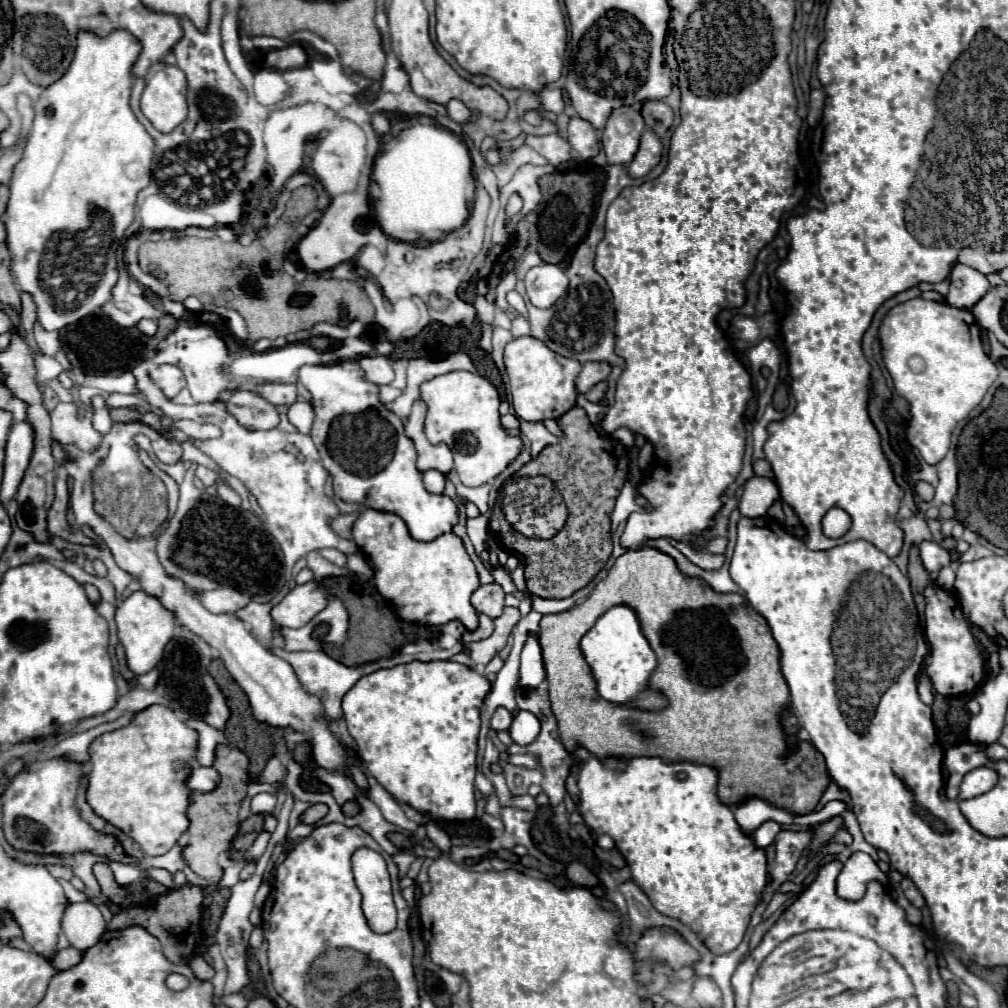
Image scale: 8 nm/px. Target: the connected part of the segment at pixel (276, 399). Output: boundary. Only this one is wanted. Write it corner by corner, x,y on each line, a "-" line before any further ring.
260,383
254,385
254,393
262,395
262,399
270,401
272,405
292,405
296,401
296,385

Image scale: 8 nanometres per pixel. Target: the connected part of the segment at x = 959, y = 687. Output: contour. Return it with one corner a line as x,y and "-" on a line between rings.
928,585
924,589
924,597
926,597
926,639
930,645
924,671
932,679
934,689
946,697
974,691
978,685
982,685
986,677
986,661
970,631
970,625
964,619
964,613
956,597
938,585

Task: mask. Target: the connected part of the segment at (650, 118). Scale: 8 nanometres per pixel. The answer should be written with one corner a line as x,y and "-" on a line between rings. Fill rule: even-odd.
646,101
642,107
642,117
646,121
646,127
662,137
674,121
674,111
664,101

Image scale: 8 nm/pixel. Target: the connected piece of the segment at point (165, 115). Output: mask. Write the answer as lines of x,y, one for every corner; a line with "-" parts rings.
176,65
156,71
140,99
142,113
160,133
170,133
186,119
186,75

